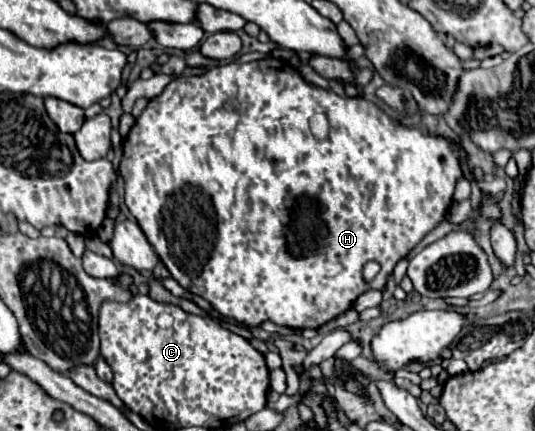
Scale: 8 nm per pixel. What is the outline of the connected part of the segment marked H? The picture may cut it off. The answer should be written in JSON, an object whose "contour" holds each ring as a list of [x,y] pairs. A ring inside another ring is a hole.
{"contour":[[[266,57],[252,63],[220,65],[204,75],[172,79],[158,97],[150,99],[146,109],[132,125],[128,137],[122,141],[122,159],[118,171],[124,179],[124,201],[130,213],[138,219],[156,255],[164,261],[170,275],[182,287],[210,301],[222,317],[236,319],[248,327],[274,321],[276,325],[290,329],[320,329],[330,319],[348,311],[356,297],[366,289],[384,289],[386,277],[392,273],[394,265],[446,217],[456,181],[462,177],[458,163],[460,155],[466,157],[464,149],[454,141],[430,137],[420,129],[402,127],[372,101],[362,97],[338,97],[332,91],[306,83],[290,63]],[[314,113],[324,113],[328,117],[328,137],[324,141],[316,141],[310,131],[308,121]],[[368,261],[380,263],[380,273],[370,283],[362,279],[362,267]]]}

